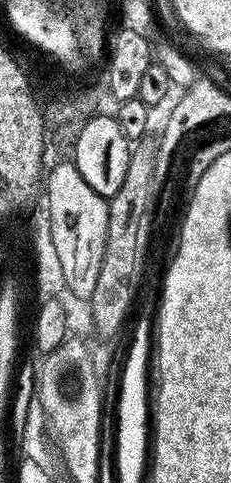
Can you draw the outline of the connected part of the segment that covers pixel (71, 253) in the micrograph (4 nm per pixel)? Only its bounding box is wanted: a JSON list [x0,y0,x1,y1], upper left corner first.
[43,159,109,299]

